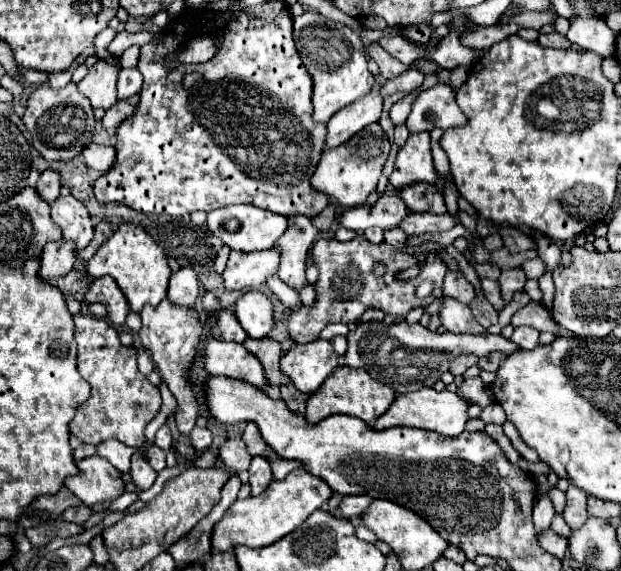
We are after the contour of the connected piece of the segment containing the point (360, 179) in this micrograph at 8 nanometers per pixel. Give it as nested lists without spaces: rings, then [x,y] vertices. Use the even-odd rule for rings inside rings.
[[[370,124],[358,134],[354,134],[348,142],[344,142],[338,148],[326,150],[314,170],[312,186],[316,190],[322,190],[328,194],[334,202],[338,202],[344,208],[350,206],[362,206],[372,190],[376,190],[378,178],[382,174],[382,168],[390,154],[390,140],[380,124]]]

